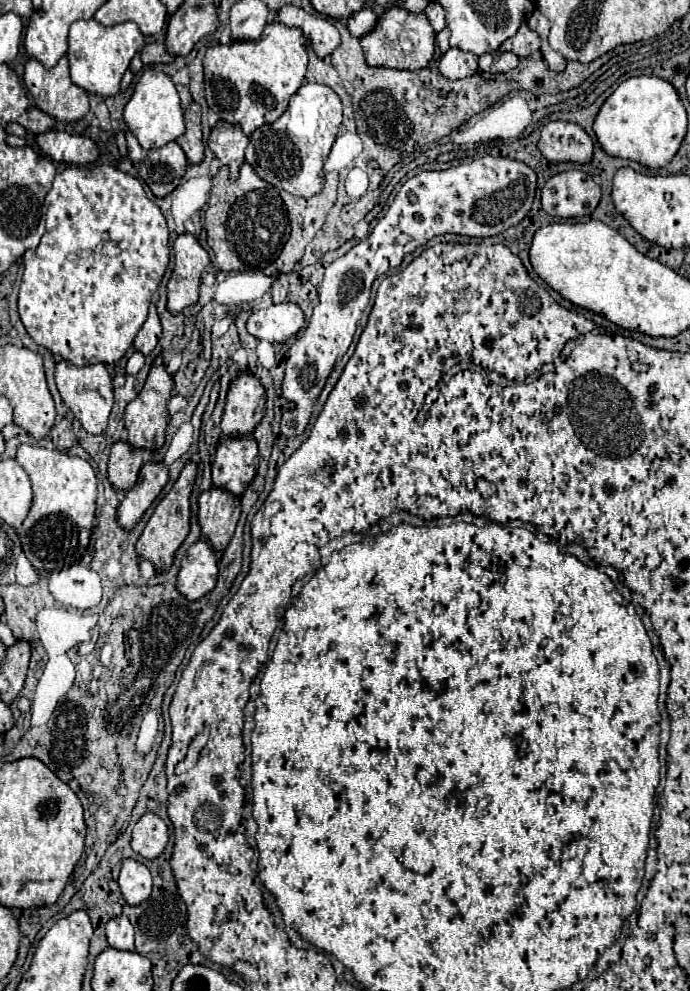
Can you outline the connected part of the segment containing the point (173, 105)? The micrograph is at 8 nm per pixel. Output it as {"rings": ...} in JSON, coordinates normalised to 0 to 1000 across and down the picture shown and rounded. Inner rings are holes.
{"rings":[[[210,70],[204,74],[201,82],[196,84],[190,100],[181,106],[178,120],[187,128],[187,132],[201,140],[207,150],[236,148],[239,144],[254,142],[259,136],[265,136],[268,134],[265,112],[262,112],[262,106],[259,106],[257,90],[254,90],[251,82],[245,80],[245,76],[239,76],[236,72]]]}

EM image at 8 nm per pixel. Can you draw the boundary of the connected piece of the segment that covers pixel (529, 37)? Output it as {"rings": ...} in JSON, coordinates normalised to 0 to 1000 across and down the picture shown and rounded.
{"rings":[[[755,23],[749,35],[741,37],[741,39],[735,39],[723,49],[726,49],[726,51],[741,51],[741,53],[746,53],[749,58],[767,58],[770,53],[781,51],[781,45],[784,45],[781,35],[778,35],[775,31],[770,31],[770,29],[764,27],[764,23]]]}

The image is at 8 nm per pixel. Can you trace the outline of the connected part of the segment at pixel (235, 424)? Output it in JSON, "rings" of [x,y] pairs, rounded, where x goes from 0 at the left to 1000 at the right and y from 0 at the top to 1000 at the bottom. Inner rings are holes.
{"rings":[[[349,374],[332,388],[320,421],[326,441],[361,439],[384,419],[384,391],[361,374]]]}

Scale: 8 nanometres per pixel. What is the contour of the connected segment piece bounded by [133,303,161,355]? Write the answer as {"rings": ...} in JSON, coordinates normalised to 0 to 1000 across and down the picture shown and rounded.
{"rings":[[[219,306],[219,308],[216,308],[216,320],[213,320],[213,324],[207,326],[204,334],[199,336],[193,348],[196,348],[196,352],[199,352],[201,356],[216,358],[216,356],[225,352],[230,340],[233,340],[233,326],[230,326],[230,320],[228,320],[228,314],[225,314],[225,306]]]}

